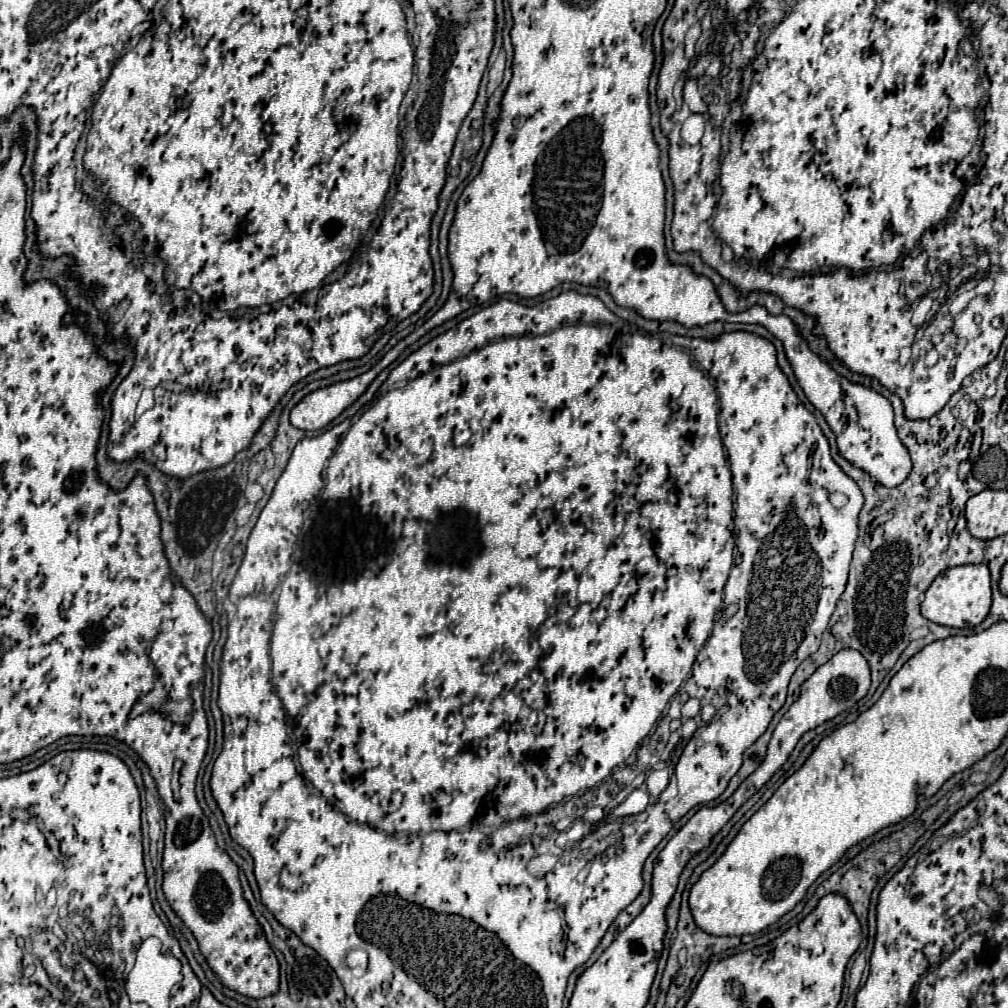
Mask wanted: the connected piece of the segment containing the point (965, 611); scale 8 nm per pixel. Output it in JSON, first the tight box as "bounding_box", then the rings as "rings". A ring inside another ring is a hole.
{"bounding_box":[922,564,992,628],"rings":[[[986,564],[956,566],[942,572],[926,590],[922,602],[922,616],[934,624],[950,628],[974,628],[986,620],[990,606],[992,606],[992,586],[988,566]]]}

